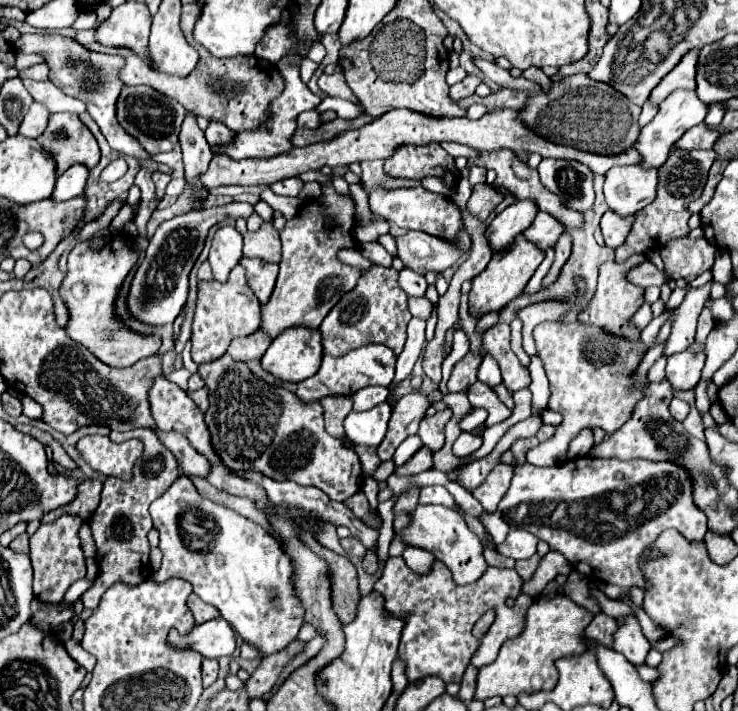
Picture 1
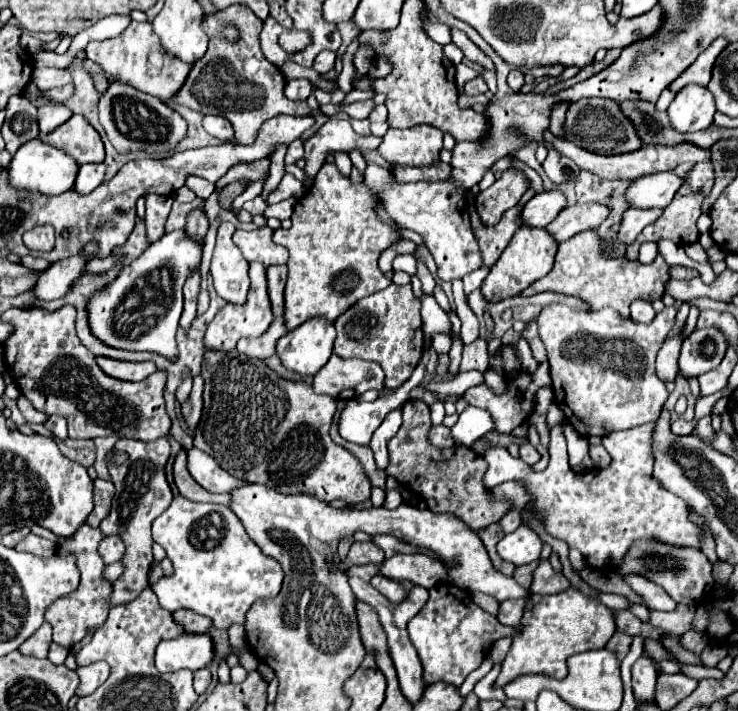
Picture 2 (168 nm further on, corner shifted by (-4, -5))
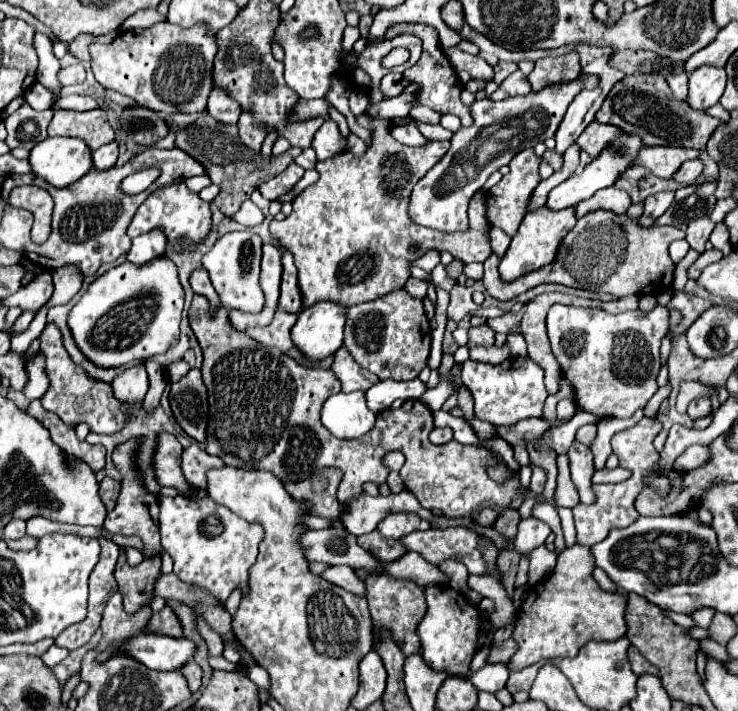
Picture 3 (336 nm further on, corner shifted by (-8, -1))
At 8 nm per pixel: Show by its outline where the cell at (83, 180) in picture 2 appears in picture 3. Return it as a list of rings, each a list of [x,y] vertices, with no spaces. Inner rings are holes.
[[[106,143],[94,151],[94,169],[110,169],[116,165],[118,159],[118,143]]]

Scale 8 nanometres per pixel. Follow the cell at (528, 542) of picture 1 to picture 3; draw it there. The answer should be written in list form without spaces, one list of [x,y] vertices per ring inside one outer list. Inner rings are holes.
[[[534,517],[522,519],[518,525],[518,535],[516,535],[516,551],[520,555],[528,555],[532,549],[544,545],[550,533],[552,533],[550,527],[542,523],[540,519],[534,519]]]

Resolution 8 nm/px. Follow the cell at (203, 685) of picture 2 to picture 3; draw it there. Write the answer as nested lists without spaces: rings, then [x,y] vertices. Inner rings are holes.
[[[188,661],[186,665],[182,665],[182,667],[180,667],[180,673],[186,677],[186,681],[188,681],[188,689],[190,689],[192,693],[196,693],[196,691],[198,691],[198,687],[200,687],[202,669],[200,669],[194,661]]]

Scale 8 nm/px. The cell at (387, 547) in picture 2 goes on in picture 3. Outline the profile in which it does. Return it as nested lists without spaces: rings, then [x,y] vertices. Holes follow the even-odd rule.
[[[446,527],[446,529],[428,529],[428,531],[414,531],[406,537],[402,537],[404,545],[408,551],[416,551],[420,553],[428,563],[434,563],[438,565],[440,561],[448,559],[448,557],[456,557],[460,559],[466,567],[468,567],[468,573],[474,573],[474,575],[486,575],[488,571],[488,565],[484,561],[484,555],[480,553],[480,535],[468,527]]]

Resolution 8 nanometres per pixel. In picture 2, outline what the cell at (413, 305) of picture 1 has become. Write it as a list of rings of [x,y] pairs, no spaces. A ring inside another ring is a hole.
[[[446,333],[432,335],[432,347],[434,347],[436,353],[448,353],[450,345],[452,345],[452,341],[450,341],[450,337]]]

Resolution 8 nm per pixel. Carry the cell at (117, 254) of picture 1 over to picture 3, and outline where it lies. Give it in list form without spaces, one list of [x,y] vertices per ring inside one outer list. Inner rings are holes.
[[[134,365],[130,369],[126,369],[122,375],[118,375],[112,381],[112,389],[114,389],[114,397],[134,409],[142,407],[144,395],[148,391],[148,375],[144,365]]]

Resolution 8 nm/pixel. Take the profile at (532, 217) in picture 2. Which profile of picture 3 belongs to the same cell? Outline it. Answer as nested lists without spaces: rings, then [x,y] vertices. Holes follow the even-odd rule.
[[[622,133],[622,135],[618,135],[618,137],[612,141],[612,145],[604,147],[604,149],[600,151],[600,155],[598,155],[592,163],[588,163],[588,165],[584,167],[584,171],[582,171],[580,175],[572,175],[568,181],[564,181],[564,183],[560,183],[558,187],[554,187],[554,189],[550,191],[550,195],[548,195],[546,207],[554,209],[554,211],[564,209],[564,207],[572,207],[572,205],[578,205],[580,201],[592,197],[596,191],[614,185],[614,183],[622,177],[622,173],[634,165],[636,157],[638,157],[638,151],[640,151],[642,147],[644,147],[644,143],[642,143],[642,139],[640,139],[638,135],[632,135],[632,133]]]

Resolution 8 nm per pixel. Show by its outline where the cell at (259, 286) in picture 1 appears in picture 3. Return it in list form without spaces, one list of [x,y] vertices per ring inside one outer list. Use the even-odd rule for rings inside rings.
[[[284,251],[284,273],[282,273],[282,285],[280,285],[280,309],[288,313],[300,313],[298,309],[302,305],[302,295],[298,287],[298,269],[294,265],[294,257],[290,251]]]

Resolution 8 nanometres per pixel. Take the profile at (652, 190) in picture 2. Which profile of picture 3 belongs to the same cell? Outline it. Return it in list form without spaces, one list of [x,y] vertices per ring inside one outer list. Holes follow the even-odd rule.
[[[692,159],[692,161],[686,161],[682,167],[680,167],[680,173],[676,173],[676,181],[684,183],[684,185],[690,185],[694,183],[694,179],[702,173],[704,169],[704,163],[700,159]]]

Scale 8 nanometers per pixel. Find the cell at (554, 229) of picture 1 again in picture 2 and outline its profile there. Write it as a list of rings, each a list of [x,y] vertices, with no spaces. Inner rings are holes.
[[[590,203],[590,205],[572,205],[558,213],[558,217],[546,225],[546,231],[558,241],[566,241],[572,235],[584,229],[596,229],[608,215],[608,207]]]

